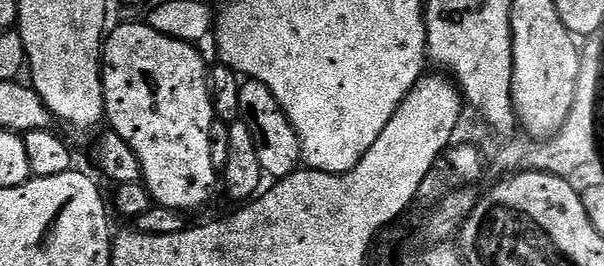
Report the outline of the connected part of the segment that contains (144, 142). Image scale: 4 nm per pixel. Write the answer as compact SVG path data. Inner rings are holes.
M149 23L122 24L113 32L114 29L105 37L102 54L102 89L104 90L104 98L106 99L106 120L112 131L120 134L120 138L124 138L124 142L128 142L128 146L132 146L132 150L142 167L141 183L145 184L146 189L150 191L151 201L159 208L171 208L183 214L191 214L190 212L204 207L209 202L210 195L214 192L214 184L216 188L220 180L219 169L212 166L210 128L216 123L216 117L214 115L214 107L212 106L212 98L210 97L208 64L202 61L202 56L198 53L199 49L195 45L185 44L176 38L168 38L164 34L152 30Z

